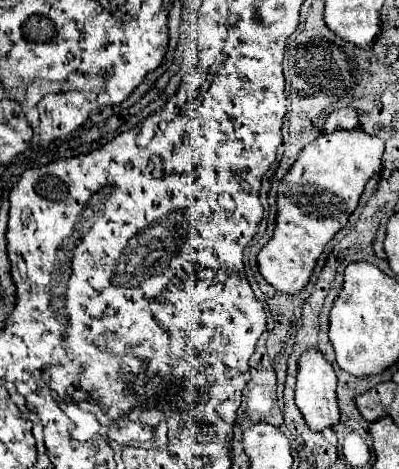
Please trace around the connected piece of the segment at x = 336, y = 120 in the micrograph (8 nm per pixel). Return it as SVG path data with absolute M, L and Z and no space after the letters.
M343 107L343 109L333 111L327 117L327 121L323 125L323 131L331 133L331 131L337 131L337 129L357 129L357 127L359 127L359 113L357 113L357 109Z

